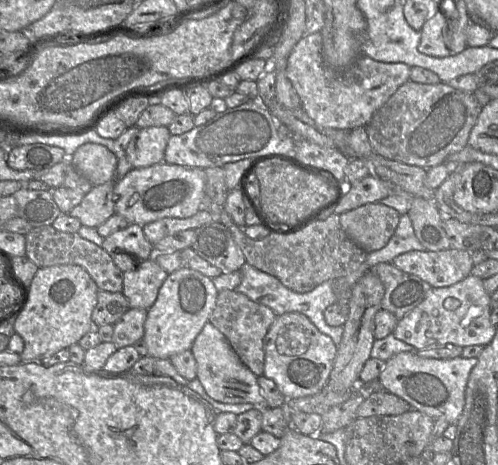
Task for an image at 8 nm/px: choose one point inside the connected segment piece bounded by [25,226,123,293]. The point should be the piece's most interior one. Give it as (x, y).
(45, 246)

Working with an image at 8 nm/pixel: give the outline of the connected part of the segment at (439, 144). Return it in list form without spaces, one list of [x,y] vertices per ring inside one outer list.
[[[407,81],[373,114],[364,128],[375,153],[390,160],[430,169],[443,164],[448,156],[468,145],[469,134],[481,107],[473,93],[460,91],[448,83],[422,84]]]

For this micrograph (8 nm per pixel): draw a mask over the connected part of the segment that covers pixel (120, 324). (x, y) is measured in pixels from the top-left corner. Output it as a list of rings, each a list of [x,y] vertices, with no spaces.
[[[130,308],[114,325],[112,342],[117,349],[132,346],[135,342],[143,339],[144,323],[147,311],[140,308]]]

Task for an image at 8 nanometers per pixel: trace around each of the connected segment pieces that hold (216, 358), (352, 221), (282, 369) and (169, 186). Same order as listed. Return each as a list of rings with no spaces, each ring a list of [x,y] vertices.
[[[207,322],[190,349],[197,363],[197,379],[207,394],[216,401],[229,404],[250,403],[269,408],[262,396],[258,377],[241,361],[226,337]]]
[[[369,203],[340,214],[346,235],[367,253],[384,248],[394,236],[401,215],[393,208]]]
[[[292,312],[277,316],[264,338],[264,373],[277,385],[286,399],[311,396],[326,388],[337,346],[303,314]]]
[[[165,162],[144,168],[132,168],[123,178],[114,183],[115,213],[123,216],[129,224],[144,225],[163,219],[185,219],[195,215],[204,204],[206,176],[204,169],[185,167]]]

